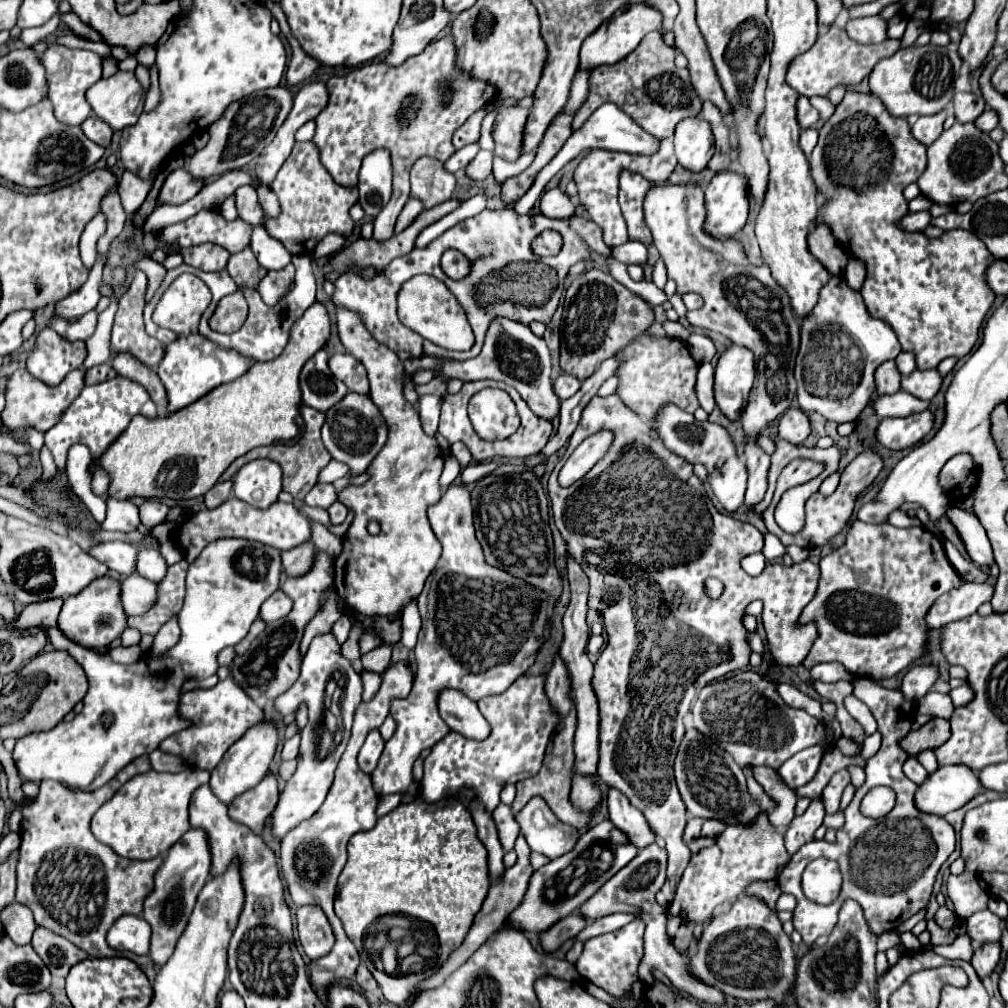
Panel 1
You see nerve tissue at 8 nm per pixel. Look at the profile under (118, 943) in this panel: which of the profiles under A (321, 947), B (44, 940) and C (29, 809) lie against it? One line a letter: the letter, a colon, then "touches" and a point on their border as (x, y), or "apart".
A: apart
B: apart
C: touches (128, 914)

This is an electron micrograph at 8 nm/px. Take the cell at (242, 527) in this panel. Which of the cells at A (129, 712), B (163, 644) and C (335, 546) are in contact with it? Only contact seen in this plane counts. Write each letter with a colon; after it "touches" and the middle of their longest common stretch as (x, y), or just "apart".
A: touches (221, 538)
B: apart
C: touches (310, 530)

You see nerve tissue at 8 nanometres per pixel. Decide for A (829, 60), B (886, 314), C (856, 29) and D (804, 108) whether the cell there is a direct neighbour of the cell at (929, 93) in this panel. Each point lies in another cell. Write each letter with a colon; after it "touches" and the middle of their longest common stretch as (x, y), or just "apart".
A: touches (881, 60)
B: touches (884, 105)
C: apart
D: apart

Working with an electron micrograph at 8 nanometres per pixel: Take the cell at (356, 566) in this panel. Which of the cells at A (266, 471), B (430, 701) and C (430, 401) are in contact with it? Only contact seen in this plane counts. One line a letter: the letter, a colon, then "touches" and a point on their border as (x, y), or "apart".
A: apart
B: touches (436, 538)
C: touches (422, 425)

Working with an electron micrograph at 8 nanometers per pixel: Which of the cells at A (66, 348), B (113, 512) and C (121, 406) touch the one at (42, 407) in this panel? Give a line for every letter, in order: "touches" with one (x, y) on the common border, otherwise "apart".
A: touches (49, 384)
B: apart
C: touches (65, 410)

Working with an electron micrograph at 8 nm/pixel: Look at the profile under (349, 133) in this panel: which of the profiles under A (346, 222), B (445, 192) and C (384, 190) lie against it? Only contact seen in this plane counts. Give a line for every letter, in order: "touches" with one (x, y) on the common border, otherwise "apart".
A: touches (327, 170)
B: touches (412, 167)
C: touches (391, 171)

